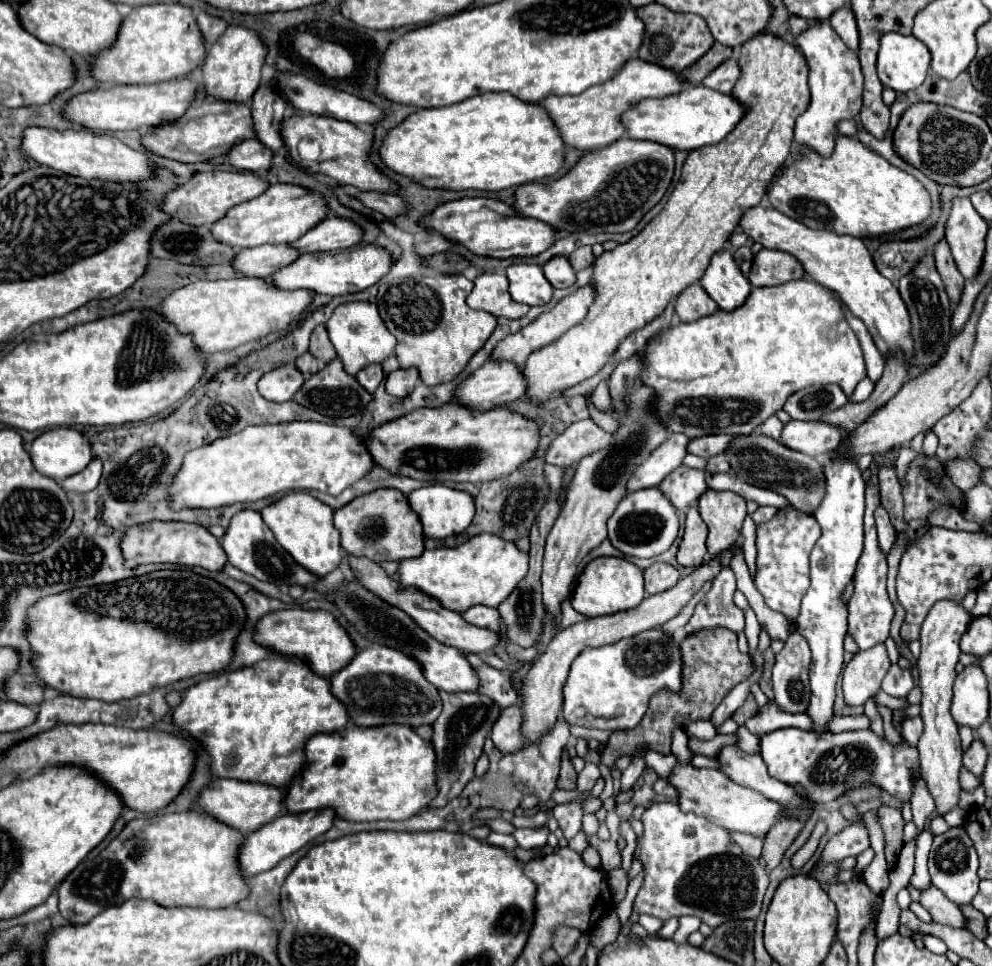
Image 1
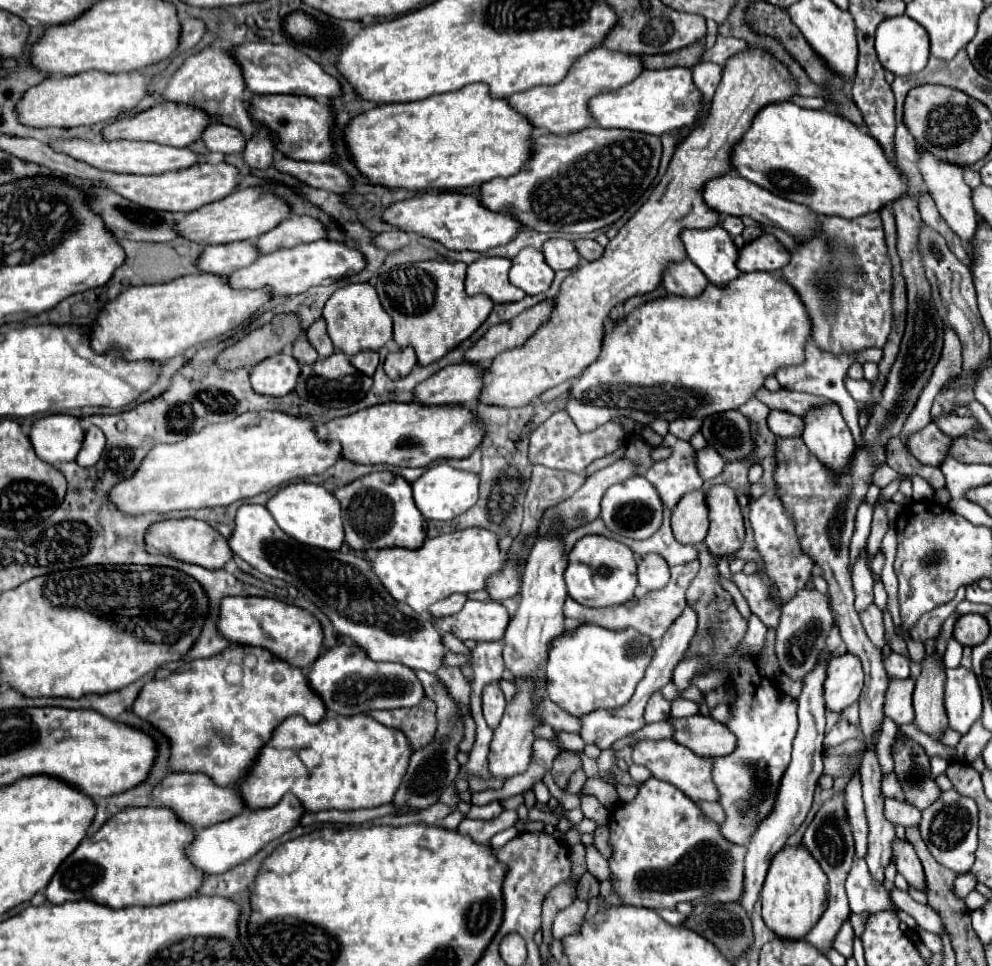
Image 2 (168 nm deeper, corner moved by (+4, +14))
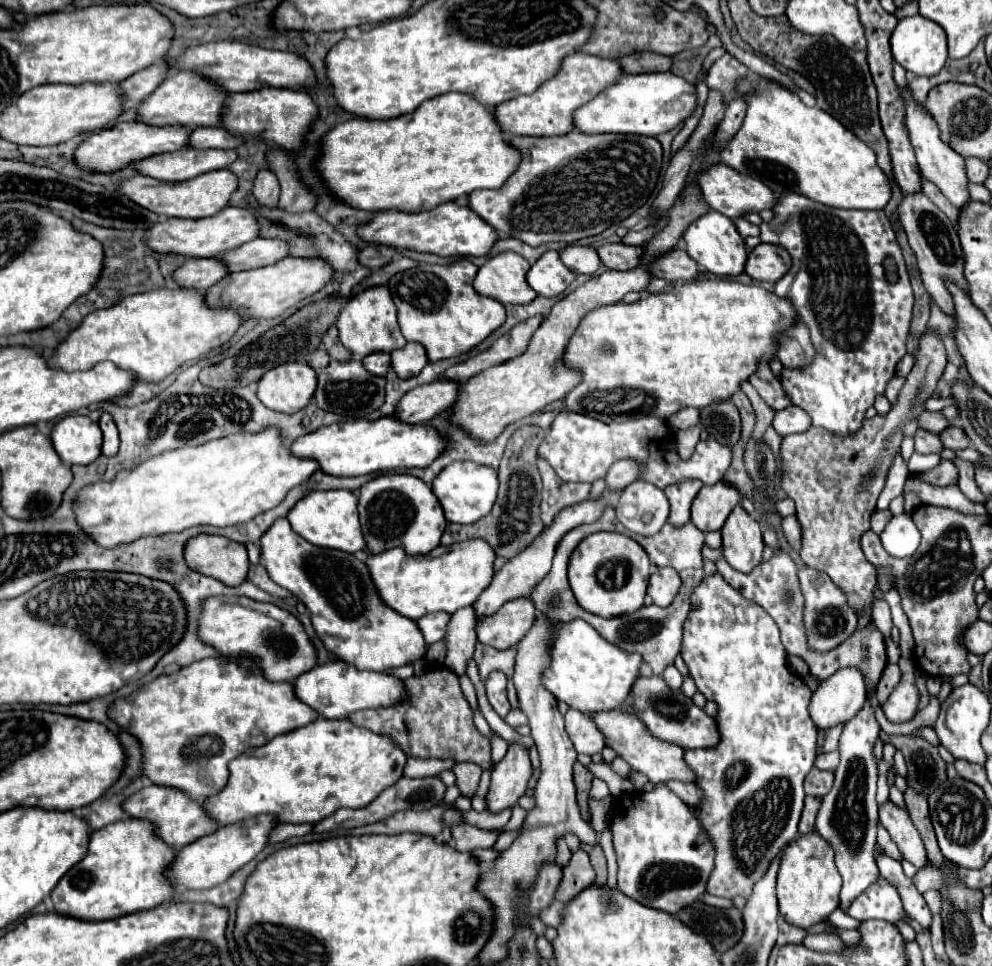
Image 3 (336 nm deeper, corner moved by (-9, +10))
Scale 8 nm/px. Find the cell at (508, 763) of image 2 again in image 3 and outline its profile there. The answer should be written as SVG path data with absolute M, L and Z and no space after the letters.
M512 742L508 744L506 756L494 766L490 792L486 796L488 810L500 812L504 808L516 806L518 798L526 792L528 780L532 778L532 762L528 748Z

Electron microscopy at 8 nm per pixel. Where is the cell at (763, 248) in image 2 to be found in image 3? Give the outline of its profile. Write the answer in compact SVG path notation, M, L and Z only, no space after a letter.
M758 244L750 254L744 272L752 280L778 282L786 270L790 270L792 258L782 246L774 244Z

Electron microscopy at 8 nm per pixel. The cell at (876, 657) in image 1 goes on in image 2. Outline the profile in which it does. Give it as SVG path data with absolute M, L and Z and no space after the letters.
M841 654L829 660L827 676L823 682L825 708L843 712L857 702L863 688L863 668L857 656Z

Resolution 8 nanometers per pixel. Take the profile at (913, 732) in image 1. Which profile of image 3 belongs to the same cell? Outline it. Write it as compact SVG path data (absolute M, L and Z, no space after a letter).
M902 656L898 666L902 670L902 678L882 706L886 718L894 724L912 720L918 714L918 704L920 704L920 692L916 688L916 678L914 678L914 664L910 662L910 658Z

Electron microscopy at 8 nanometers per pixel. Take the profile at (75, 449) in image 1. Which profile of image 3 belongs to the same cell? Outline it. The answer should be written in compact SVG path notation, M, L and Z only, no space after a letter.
M70 414L54 424L52 444L62 462L66 464L90 464L100 456L102 432L98 422L88 416Z

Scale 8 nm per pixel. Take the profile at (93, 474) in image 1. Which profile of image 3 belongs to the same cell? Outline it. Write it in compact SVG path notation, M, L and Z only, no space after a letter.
M104 412L100 416L100 430L102 430L102 436L104 436L104 442L102 442L102 456L114 456L118 454L118 446L120 446L120 440L118 440L118 430L116 430L116 424L112 420L112 416L108 412Z

